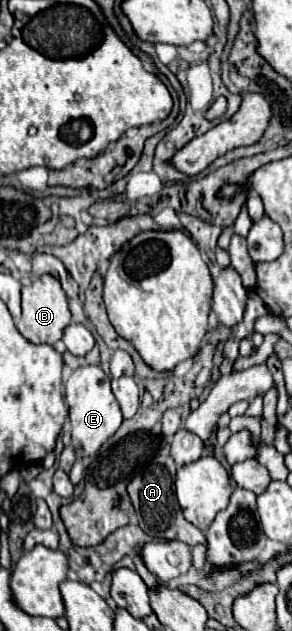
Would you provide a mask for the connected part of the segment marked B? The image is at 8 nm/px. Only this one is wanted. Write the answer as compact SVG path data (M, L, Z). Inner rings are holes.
M43 275L43 277L31 281L29 285L25 285L21 291L21 305L23 305L23 313L17 323L17 329L31 343L53 345L55 341L61 339L63 329L71 323L71 313L69 313L69 305L67 305L63 287L51 275Z

